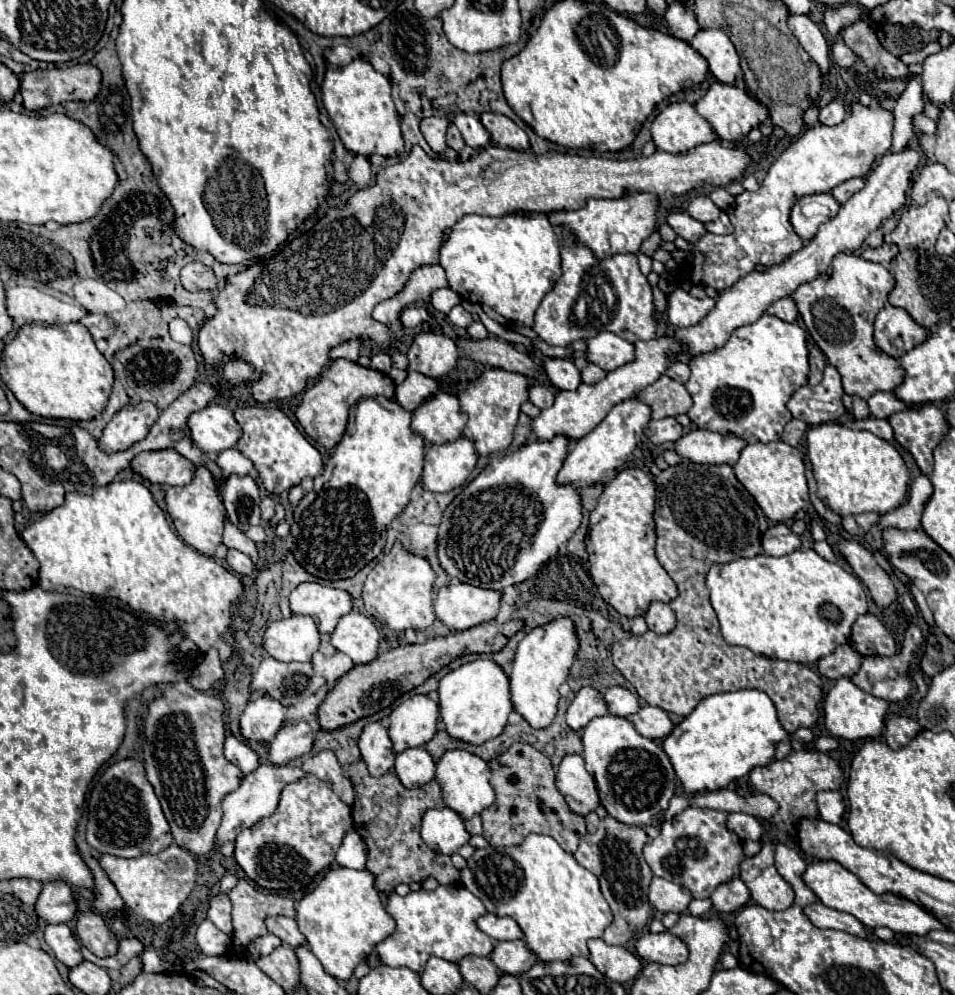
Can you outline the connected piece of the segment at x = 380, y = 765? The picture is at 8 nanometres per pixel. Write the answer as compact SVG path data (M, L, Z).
M370 723L364 727L358 739L358 749L372 777L382 777L394 767L396 757L392 755L392 741L382 723Z

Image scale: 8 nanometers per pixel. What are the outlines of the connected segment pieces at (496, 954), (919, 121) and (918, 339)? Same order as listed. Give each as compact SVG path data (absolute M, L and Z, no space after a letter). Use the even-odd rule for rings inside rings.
M498 941L490 959L502 973L520 975L538 963L538 955L526 947L524 941Z
M914 115L912 125L914 125L914 129L918 129L918 133L934 133L936 131L936 121L932 121L924 115Z
M890 303L884 305L884 309L878 313L874 321L876 347L894 359L908 353L926 339L928 339L928 329L918 325L908 315L906 309L892 307Z

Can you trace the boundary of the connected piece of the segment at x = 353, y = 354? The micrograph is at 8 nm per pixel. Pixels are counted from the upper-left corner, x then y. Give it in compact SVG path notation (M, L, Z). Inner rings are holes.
M348 341L348 343L340 345L340 347L336 347L336 351L332 351L330 357L332 359L344 357L348 361L356 361L360 357L360 345L362 345L362 341Z

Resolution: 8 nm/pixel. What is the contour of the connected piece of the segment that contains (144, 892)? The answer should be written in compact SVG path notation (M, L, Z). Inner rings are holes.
M170 845L168 849L156 853L156 855L142 855L136 859L124 859L114 855L100 855L98 857L100 867L108 875L108 879L114 883L116 891L124 899L124 905L144 917L146 921L160 925L170 921L182 907L182 903L188 899L188 895L194 889L196 879L196 863L190 851L184 851L178 845Z

